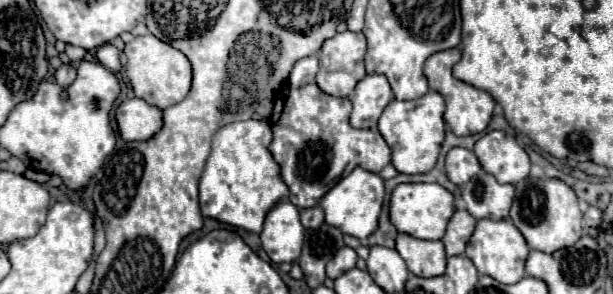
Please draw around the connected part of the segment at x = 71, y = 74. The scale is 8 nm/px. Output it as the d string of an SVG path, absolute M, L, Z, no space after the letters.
M62 64L58 70L56 70L56 82L62 86L62 88L68 88L72 82L76 80L76 66L66 66Z

